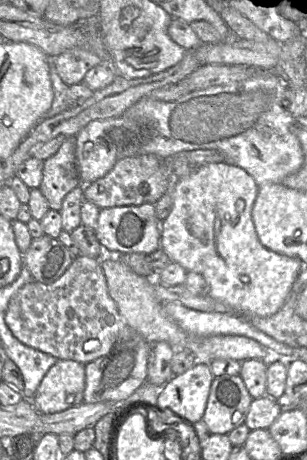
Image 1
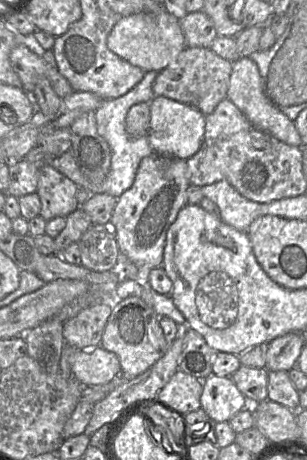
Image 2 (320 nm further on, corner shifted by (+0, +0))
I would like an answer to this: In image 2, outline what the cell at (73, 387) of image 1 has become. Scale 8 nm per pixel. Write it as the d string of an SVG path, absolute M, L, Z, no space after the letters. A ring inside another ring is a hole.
M101 345L89 350L76 349L72 373L83 386L107 384L121 376L119 357Z

